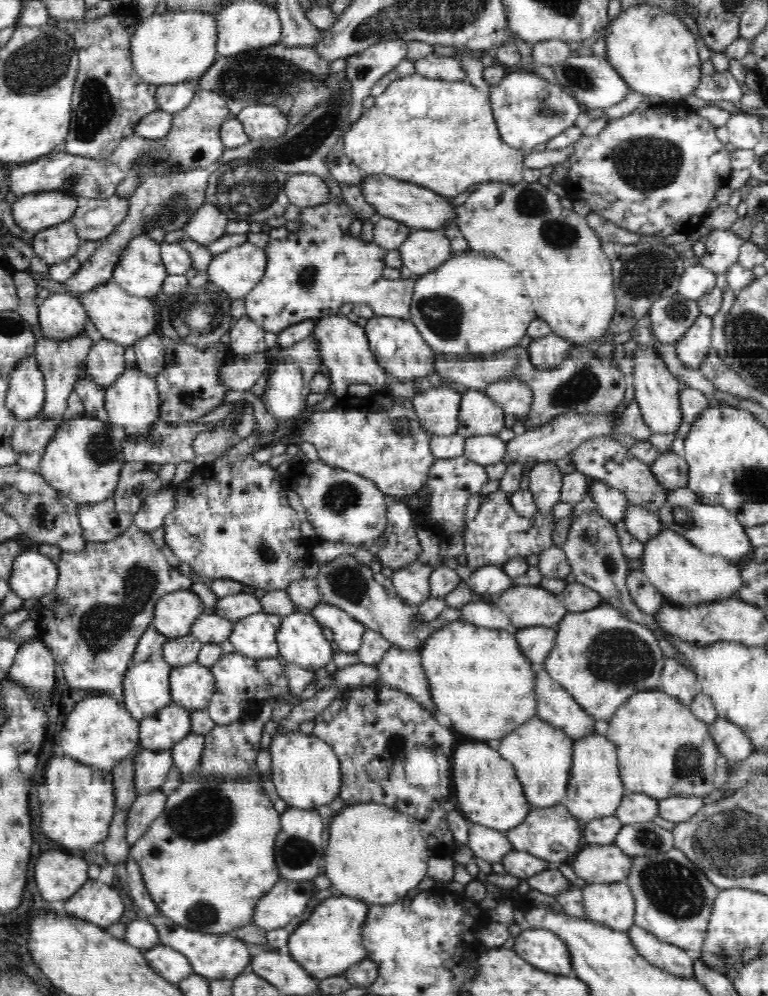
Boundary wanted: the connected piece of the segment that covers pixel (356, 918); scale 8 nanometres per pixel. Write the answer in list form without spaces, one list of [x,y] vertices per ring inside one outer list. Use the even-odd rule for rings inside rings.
[[[335,893],[331,898],[324,899],[310,918],[296,927],[285,951],[317,980],[342,975],[348,967],[367,958],[361,930],[368,910],[366,903]]]

